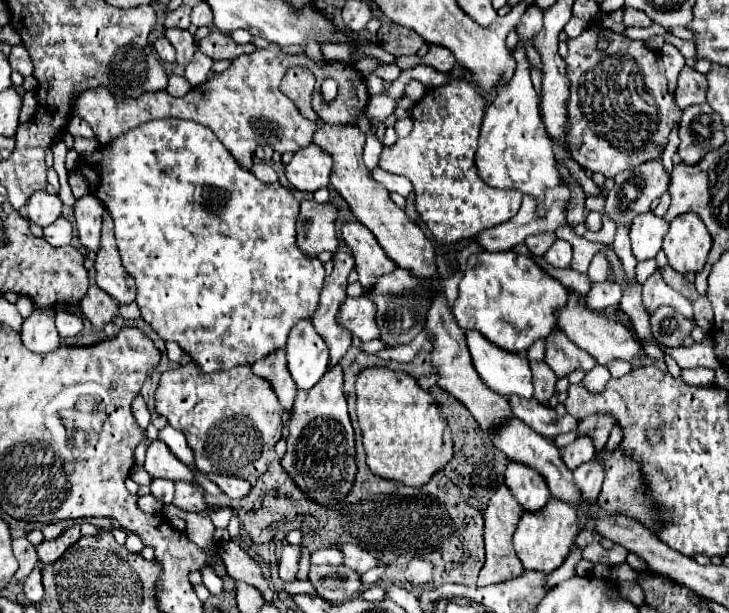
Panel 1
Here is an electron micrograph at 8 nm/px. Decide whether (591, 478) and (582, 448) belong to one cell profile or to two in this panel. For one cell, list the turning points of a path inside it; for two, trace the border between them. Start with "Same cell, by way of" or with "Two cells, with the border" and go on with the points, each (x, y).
Two cells, with the border (573, 471), (576, 470), (576, 468), (579, 468), (582, 464), (589, 462), (597, 453)

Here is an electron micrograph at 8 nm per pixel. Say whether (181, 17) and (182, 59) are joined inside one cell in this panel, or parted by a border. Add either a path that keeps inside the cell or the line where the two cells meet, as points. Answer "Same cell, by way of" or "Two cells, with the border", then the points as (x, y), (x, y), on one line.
Two cells, with the border (165, 31), (169, 30), (170, 28), (182, 30), (188, 29)

